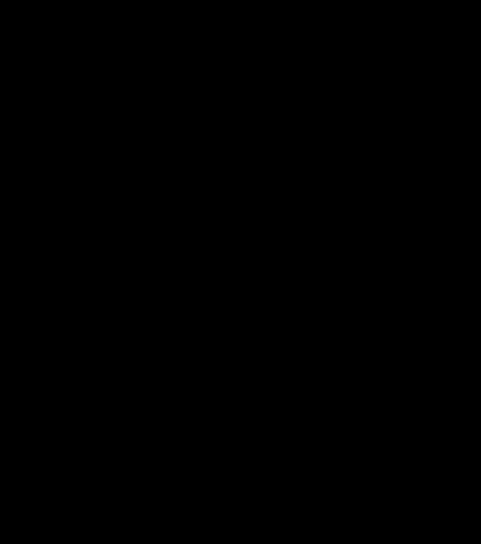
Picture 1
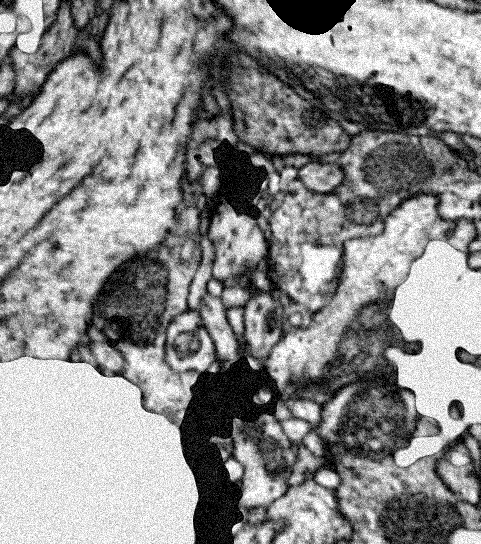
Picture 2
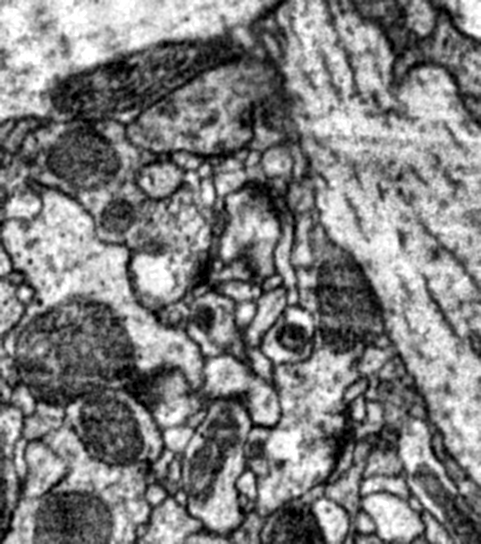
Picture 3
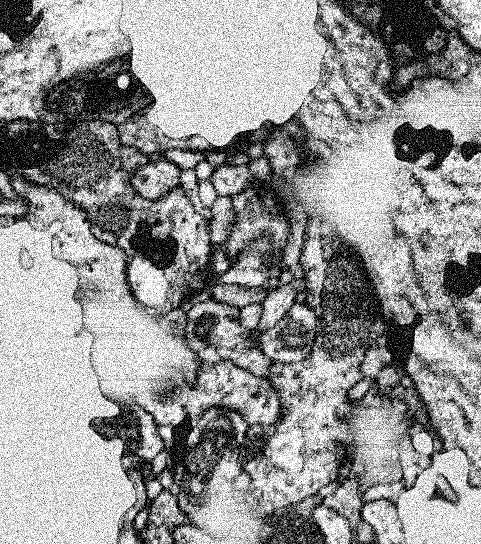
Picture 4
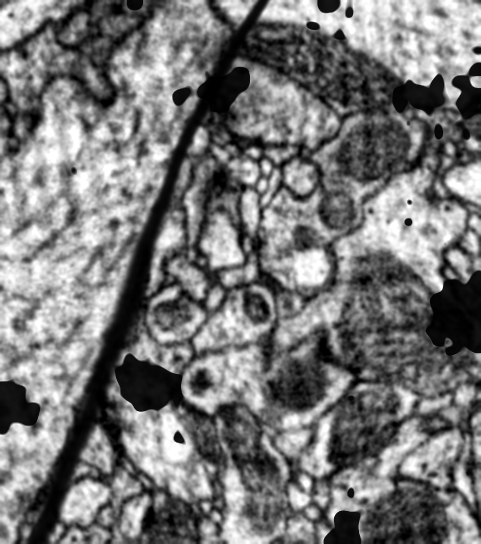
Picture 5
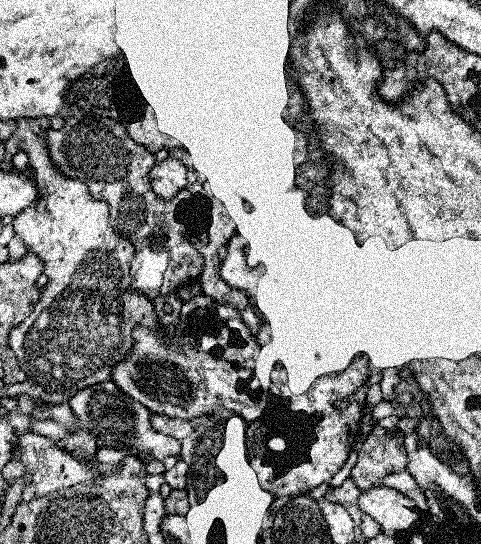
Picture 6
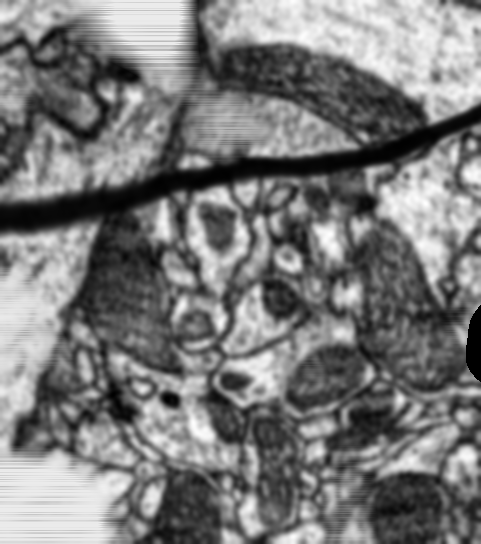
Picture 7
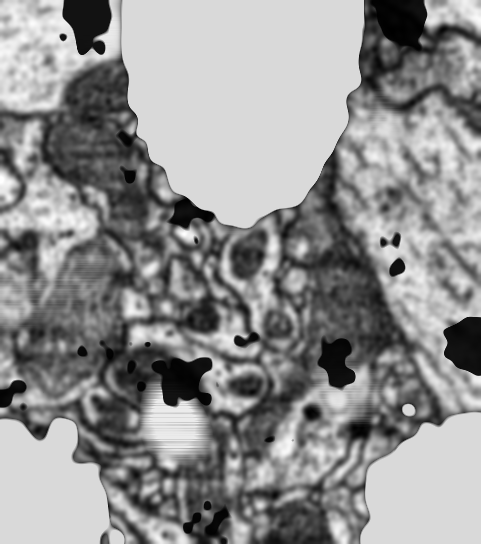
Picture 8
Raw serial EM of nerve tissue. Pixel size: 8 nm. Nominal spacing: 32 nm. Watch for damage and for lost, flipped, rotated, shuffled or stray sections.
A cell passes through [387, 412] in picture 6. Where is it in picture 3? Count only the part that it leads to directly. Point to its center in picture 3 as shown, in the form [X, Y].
[375, 413]

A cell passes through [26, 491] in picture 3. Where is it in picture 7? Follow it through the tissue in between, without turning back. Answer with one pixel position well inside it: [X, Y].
[424, 456]

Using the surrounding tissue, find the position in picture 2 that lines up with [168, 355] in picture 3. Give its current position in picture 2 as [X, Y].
[303, 354]

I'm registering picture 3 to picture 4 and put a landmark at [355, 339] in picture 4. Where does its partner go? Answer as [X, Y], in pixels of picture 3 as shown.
[354, 340]

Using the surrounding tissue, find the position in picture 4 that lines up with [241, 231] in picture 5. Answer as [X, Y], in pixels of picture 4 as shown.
[233, 246]

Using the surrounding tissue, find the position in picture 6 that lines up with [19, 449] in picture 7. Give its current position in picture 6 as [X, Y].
[462, 455]

